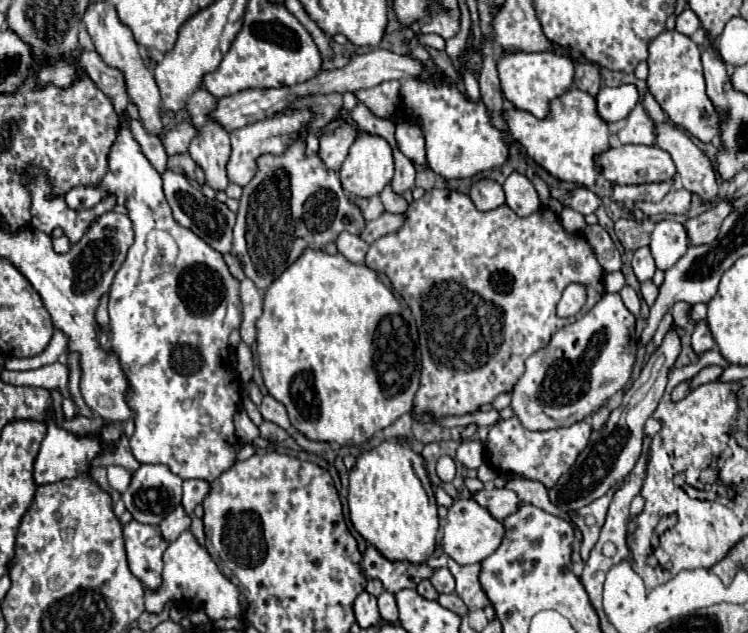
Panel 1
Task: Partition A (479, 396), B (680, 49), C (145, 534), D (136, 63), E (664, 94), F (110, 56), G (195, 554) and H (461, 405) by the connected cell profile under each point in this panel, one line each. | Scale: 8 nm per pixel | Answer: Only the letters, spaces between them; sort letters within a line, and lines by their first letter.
A H
B E
C
D F
G

